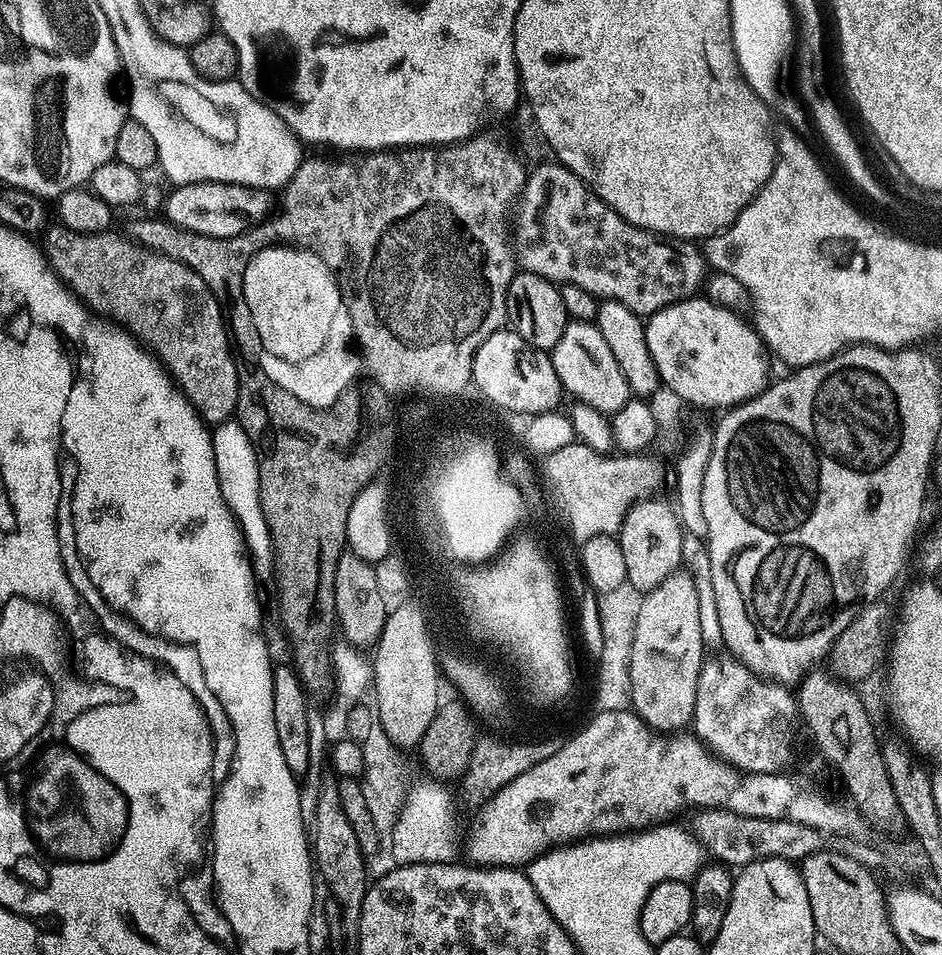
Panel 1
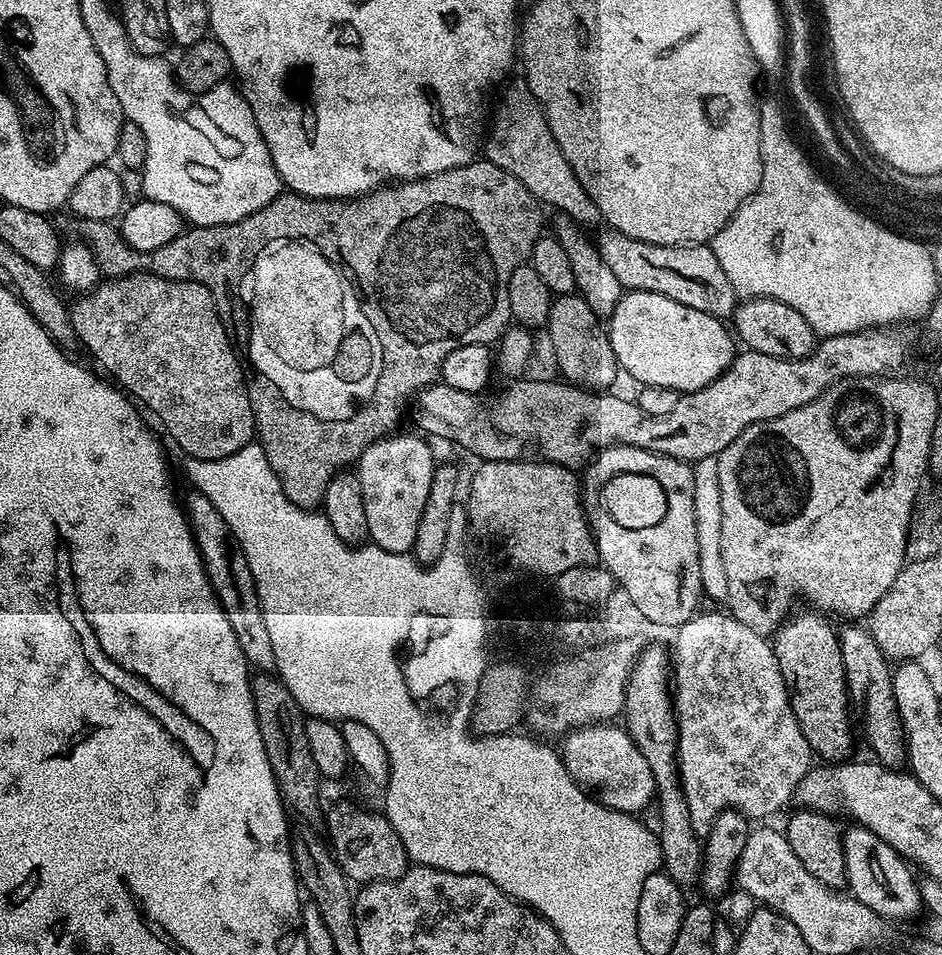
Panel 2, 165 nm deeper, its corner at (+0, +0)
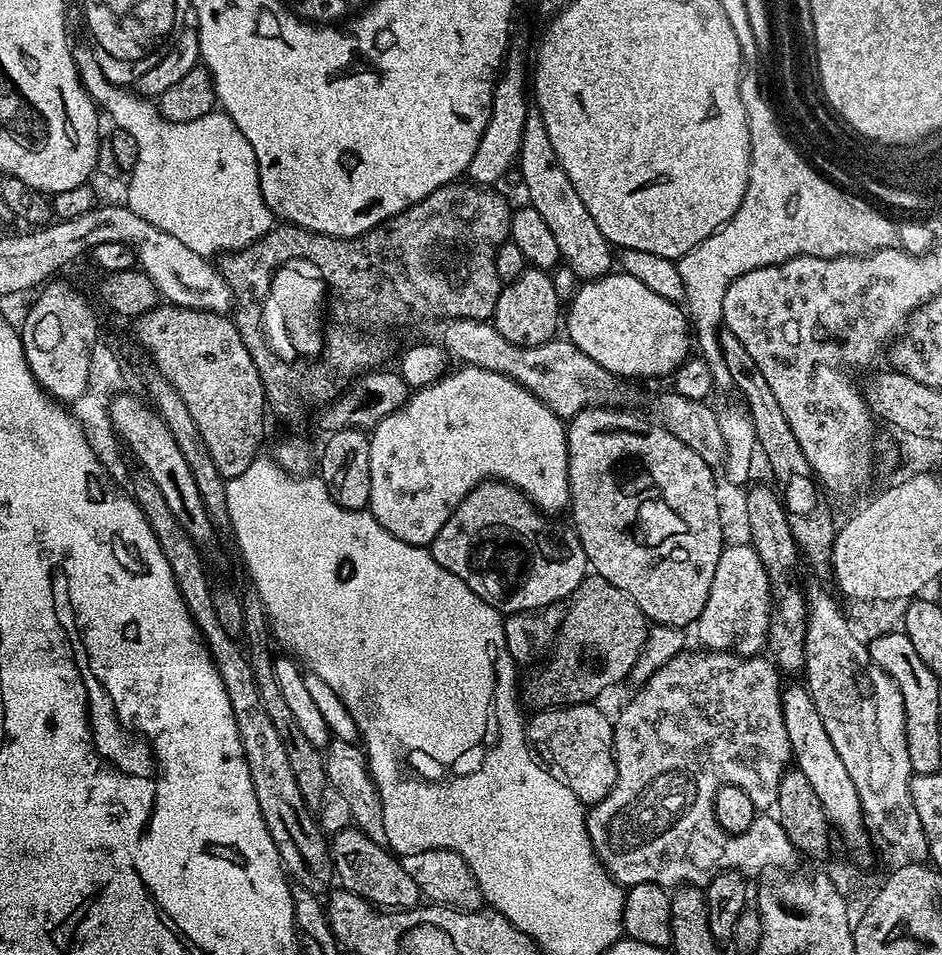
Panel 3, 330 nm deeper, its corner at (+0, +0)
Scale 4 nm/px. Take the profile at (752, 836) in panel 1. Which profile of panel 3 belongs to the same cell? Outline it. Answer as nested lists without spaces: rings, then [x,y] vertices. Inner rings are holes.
[[[596,704],[563,705],[537,711],[526,724],[526,738],[541,756],[548,756],[564,784],[574,791],[586,806],[597,804],[610,792],[617,780],[616,760],[613,758],[611,719]]]

